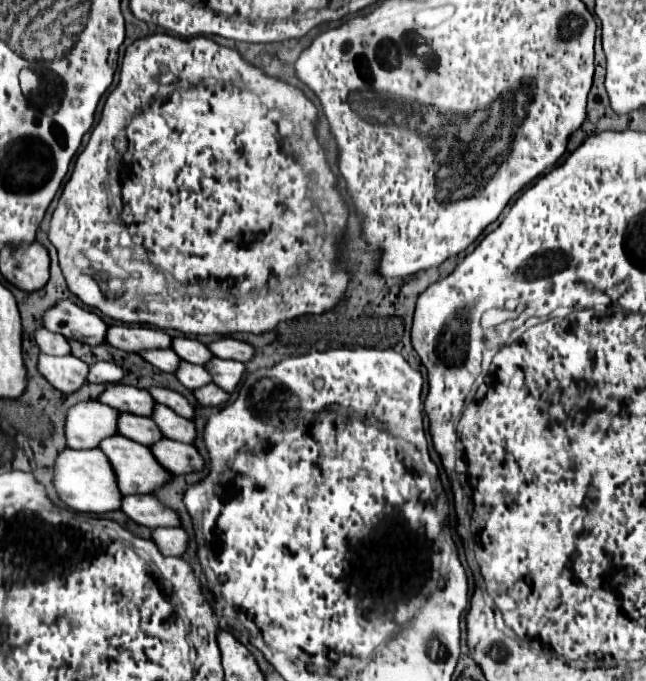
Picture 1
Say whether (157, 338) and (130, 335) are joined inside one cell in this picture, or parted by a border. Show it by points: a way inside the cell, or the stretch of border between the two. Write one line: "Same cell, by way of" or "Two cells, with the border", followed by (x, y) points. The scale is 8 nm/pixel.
Same cell, by way of (139, 333)

